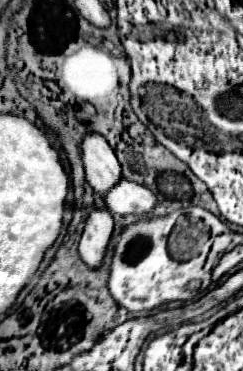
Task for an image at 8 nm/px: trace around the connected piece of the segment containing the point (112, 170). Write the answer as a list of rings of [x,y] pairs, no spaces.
[[[87,132],[79,144],[81,160],[85,166],[87,182],[101,196],[121,178],[121,164],[115,156],[115,150],[99,132]]]

